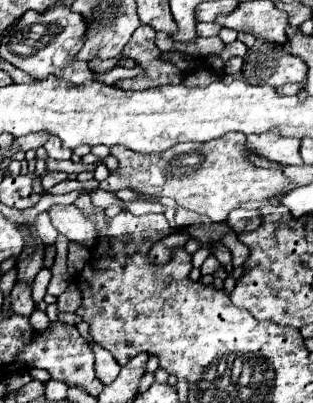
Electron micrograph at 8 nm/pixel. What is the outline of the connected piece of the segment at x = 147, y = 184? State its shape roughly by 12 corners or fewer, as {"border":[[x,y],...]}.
{"border":[[243,133],[141,155],[117,145],[101,189],[165,195],[225,221],[295,189]]}

